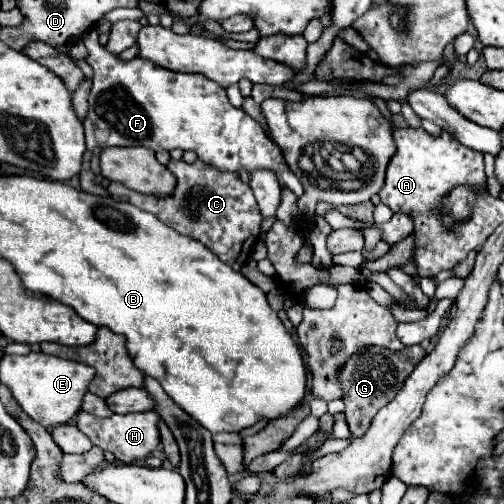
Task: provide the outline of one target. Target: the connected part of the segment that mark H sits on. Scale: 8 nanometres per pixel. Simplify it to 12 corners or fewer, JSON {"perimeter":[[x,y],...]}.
{"perimeter":[[156,412],[78,414],[78,428],[118,462],[160,444]]}

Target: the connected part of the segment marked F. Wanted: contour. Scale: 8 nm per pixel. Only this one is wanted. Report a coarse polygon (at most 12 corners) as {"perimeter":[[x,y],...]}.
{"perimeter":[[82,34],[94,146],[192,150],[302,184],[220,84]]}

